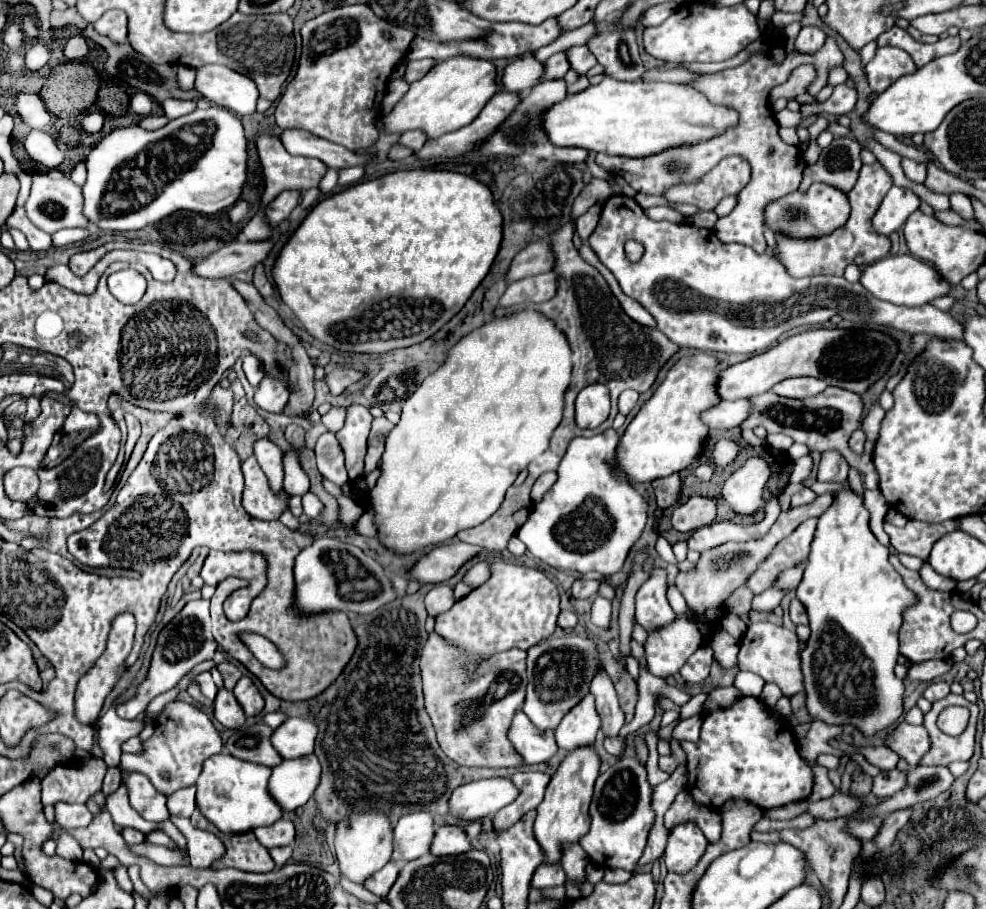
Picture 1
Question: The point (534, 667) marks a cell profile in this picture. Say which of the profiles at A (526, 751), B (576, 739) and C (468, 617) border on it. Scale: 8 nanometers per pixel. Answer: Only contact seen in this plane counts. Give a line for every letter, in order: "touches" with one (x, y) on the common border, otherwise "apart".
A: touches (533, 723)
B: touches (569, 710)
C: touches (537, 643)

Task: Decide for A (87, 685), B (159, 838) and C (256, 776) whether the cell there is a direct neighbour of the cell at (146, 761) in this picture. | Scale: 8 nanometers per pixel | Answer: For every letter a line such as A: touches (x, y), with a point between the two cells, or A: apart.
A: apart
B: apart
C: touches (204, 764)

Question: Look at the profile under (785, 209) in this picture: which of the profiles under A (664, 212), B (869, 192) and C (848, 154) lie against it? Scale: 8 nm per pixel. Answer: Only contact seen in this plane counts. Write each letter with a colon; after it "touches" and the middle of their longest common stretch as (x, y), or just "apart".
A: apart
B: touches (824, 234)
C: touches (826, 183)

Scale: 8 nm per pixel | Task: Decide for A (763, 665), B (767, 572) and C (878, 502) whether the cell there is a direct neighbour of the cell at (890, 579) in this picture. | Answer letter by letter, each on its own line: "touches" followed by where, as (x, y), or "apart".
A: touches (801, 671)
B: touches (812, 540)
C: touches (869, 525)

